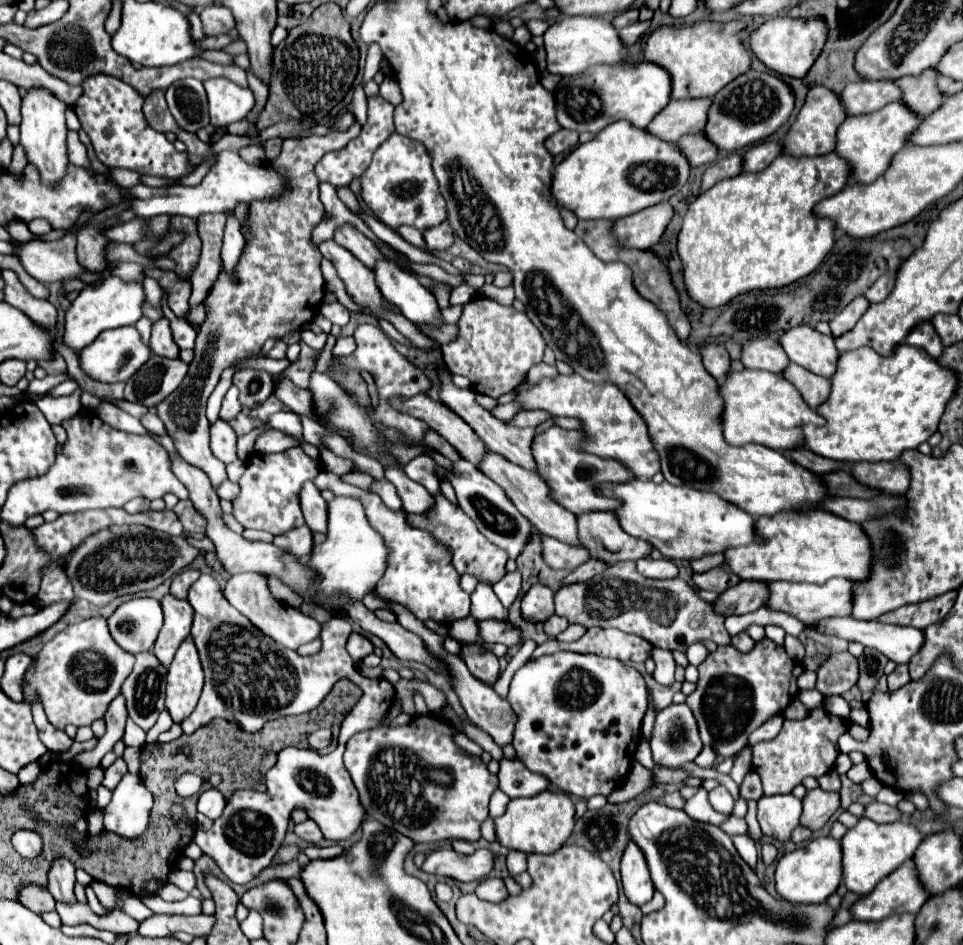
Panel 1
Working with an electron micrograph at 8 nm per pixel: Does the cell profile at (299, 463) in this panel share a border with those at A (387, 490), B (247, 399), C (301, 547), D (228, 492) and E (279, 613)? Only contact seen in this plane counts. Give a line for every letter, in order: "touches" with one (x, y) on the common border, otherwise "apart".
A: apart
B: apart
C: touches (290, 529)
D: touches (238, 492)
E: apart

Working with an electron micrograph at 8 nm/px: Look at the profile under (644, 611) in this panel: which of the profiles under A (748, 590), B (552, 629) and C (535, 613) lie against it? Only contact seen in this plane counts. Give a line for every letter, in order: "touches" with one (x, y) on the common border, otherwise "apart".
A: touches (718, 610)
B: touches (564, 617)
C: touches (553, 601)

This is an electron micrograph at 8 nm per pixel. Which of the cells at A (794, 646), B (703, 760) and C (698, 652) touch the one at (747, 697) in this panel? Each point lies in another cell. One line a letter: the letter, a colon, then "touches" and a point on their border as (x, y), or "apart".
A: touches (790, 656)
B: touches (713, 750)
C: touches (703, 659)

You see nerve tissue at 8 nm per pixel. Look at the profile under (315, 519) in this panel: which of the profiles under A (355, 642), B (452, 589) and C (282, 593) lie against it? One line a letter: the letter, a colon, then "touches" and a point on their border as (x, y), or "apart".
A: apart
B: touches (316, 486)
C: apart

